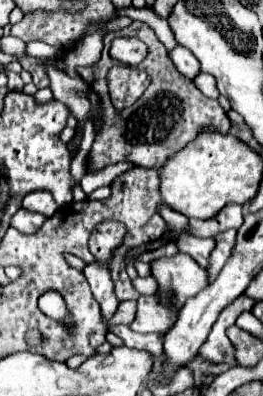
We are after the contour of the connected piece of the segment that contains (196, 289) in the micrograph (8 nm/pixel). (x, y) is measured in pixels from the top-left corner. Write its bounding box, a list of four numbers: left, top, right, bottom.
[150,253,208,309]

